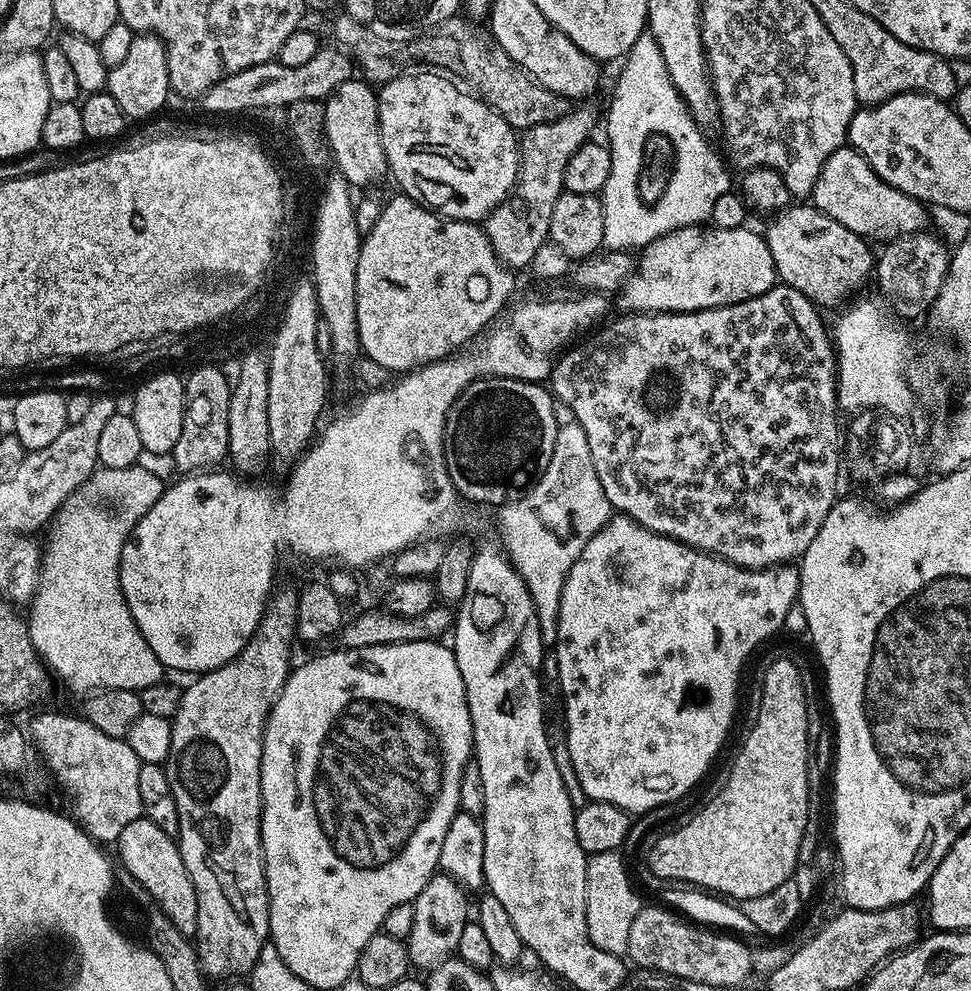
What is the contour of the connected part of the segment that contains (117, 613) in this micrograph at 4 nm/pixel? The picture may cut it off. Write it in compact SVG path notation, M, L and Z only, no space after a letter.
M140 462L122 470L97 467L83 488L79 489L78 494L73 496L71 500L66 501L51 521L50 528L53 528L52 537L48 540L48 548L46 544L40 557L40 580L36 583L36 592L27 605L26 619L28 621L30 642L34 642L34 650L44 660L49 673L59 683L61 680L62 683L68 684L68 688L72 692L91 694L105 688L125 688L134 692L146 686L154 686L160 680L165 679L165 666L162 662L158 662L158 658L154 658L154 650L150 650L146 638L142 638L142 630L138 630L138 626L134 622L134 614L130 614L130 606L126 606L124 595L122 594L122 586L120 585L122 546L128 541L128 536L132 533L132 527L146 514L146 510L150 510L150 506L154 506L154 502L158 502L158 498L164 492L165 487L165 481L160 481L159 474L151 472L148 468L143 468L143 463Z

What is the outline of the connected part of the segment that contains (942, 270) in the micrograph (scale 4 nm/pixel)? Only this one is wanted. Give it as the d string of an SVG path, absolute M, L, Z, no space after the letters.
M932 230L905 232L903 236L887 241L881 248L884 249L881 252L879 249L874 260L874 284L876 280L880 287L879 295L901 321L916 320L923 312L925 315L931 309L934 298L938 298L938 290L942 290L942 282L952 261L950 248Z

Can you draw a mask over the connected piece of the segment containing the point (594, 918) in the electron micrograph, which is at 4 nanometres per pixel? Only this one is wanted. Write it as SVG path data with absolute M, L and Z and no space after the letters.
M602 851L588 856L586 868L586 914L587 936L594 946L621 957L628 951L629 930L642 907L642 901L634 892L622 855L619 851Z

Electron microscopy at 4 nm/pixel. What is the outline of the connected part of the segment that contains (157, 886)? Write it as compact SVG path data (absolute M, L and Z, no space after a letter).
M143 818L130 822L126 830L115 842L114 851L120 855L119 867L129 872L144 888L156 905L164 911L170 920L189 938L195 937L198 926L198 894L194 890L194 882L186 870L186 862L182 862L179 843L166 830L154 826L154 822Z

